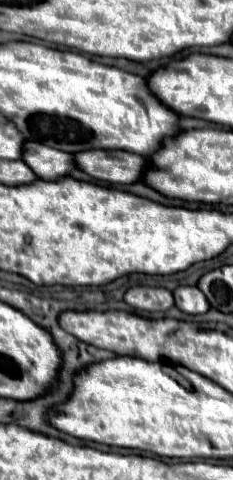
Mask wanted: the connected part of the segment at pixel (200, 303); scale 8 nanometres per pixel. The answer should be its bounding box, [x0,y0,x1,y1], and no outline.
[174,287,210,315]

